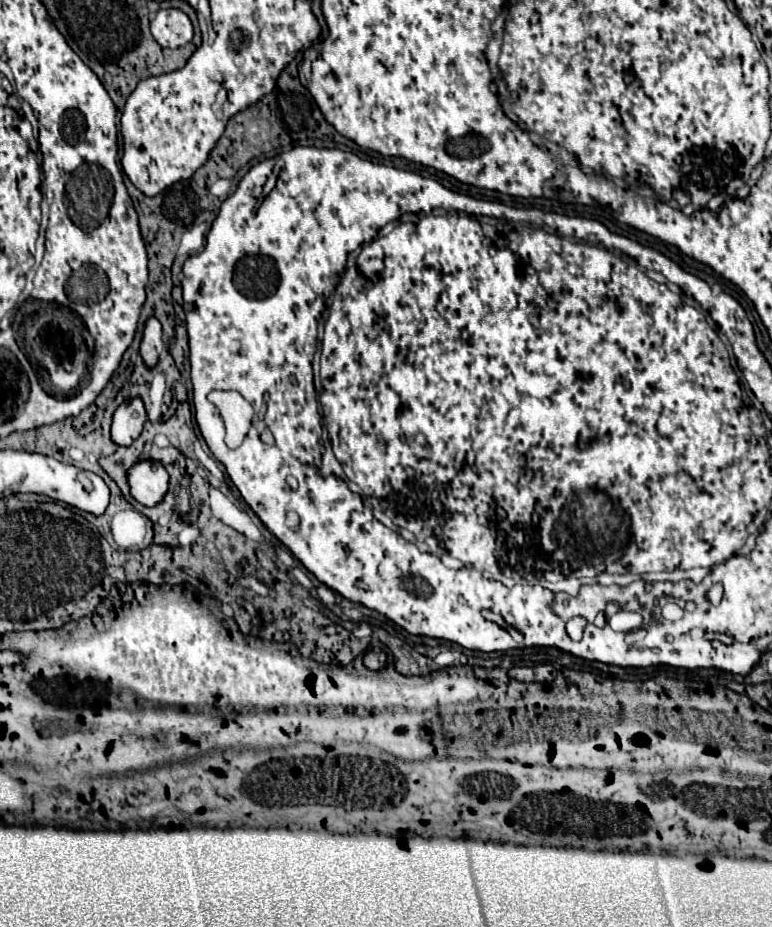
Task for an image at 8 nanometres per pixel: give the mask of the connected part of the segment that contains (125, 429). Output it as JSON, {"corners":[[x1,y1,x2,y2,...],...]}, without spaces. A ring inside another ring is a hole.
{"corners":[[133,397,129,401,123,401,117,407,117,411,113,413,111,439,117,445,131,445,139,437,139,433,143,431,145,421,147,421,147,413,145,413,141,397]]}

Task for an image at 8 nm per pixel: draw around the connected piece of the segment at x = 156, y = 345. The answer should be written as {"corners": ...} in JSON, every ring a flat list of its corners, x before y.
{"corners":[[149,317,145,323,143,339,141,339,141,357,147,367,155,367,159,361,159,353,163,351,161,341,161,323,155,317]]}

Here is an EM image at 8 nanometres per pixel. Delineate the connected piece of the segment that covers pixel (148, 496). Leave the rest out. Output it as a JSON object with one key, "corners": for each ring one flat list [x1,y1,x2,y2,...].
{"corners":[[141,459,127,469,127,483,131,497,141,505,157,505,167,493,169,475,161,461]]}

